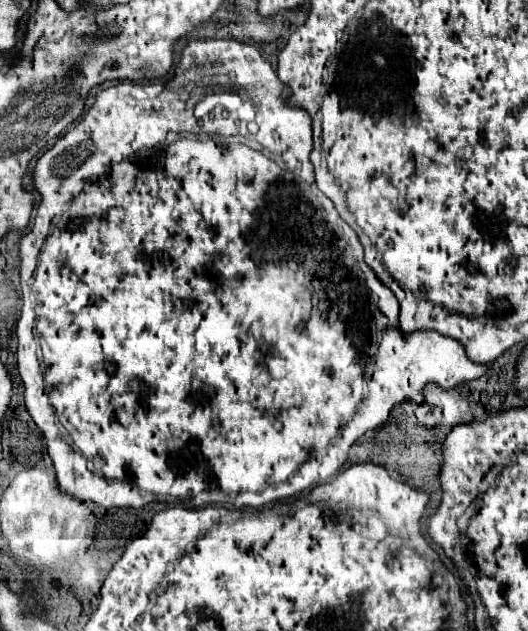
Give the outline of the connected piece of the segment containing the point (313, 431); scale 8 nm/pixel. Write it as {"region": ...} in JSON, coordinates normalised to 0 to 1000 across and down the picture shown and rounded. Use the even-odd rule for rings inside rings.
{"region":[[[394,62],[394,65],[360,65],[352,71],[352,78],[341,87],[341,100],[330,106],[330,116],[314,132],[231,128],[223,135],[212,135],[189,144],[182,154],[182,163],[174,166],[174,173],[159,179],[155,192],[121,217],[114,217],[102,227],[102,233],[91,236],[72,252],[72,261],[64,268],[64,293],[76,303],[80,319],[72,325],[72,341],[64,347],[64,357],[57,360],[57,369],[49,369],[34,384],[45,479],[34,521],[30,521],[34,588],[45,604],[49,648],[87,693],[91,721],[100,731],[110,775],[117,781],[129,784],[136,781],[133,788],[174,794],[201,807],[208,803],[269,807],[280,797],[295,797],[295,794],[299,797],[330,797],[348,791],[364,794],[371,784],[386,778],[394,778],[409,797],[424,794],[443,803],[500,800],[511,794],[561,788],[572,778],[587,778],[598,769],[610,769],[625,756],[633,756],[640,743],[652,737],[663,705],[693,683],[727,670],[739,658],[739,648],[750,639],[761,639],[761,635],[788,635],[792,642],[803,639],[799,620],[811,607],[826,607],[841,616],[856,616],[871,607],[883,607],[928,591],[932,585],[928,575],[898,575],[883,563],[879,547],[871,547],[871,540],[856,534],[833,531],[826,525],[758,528],[754,477],[746,464],[735,455],[727,455],[712,442],[705,426],[693,420],[689,395],[678,382],[678,372],[640,341],[633,322],[598,296],[595,268],[587,258],[587,239],[591,239],[587,185],[583,179],[572,179],[572,173],[553,173],[538,163],[538,135],[530,132],[511,100],[500,97],[496,87],[470,68],[455,68],[447,62]],[[428,135],[458,135],[458,141],[466,141],[485,173],[481,192],[489,198],[489,211],[481,214],[481,220],[500,236],[508,236],[508,242],[496,236],[477,236],[470,227],[455,227],[443,220],[386,217],[375,211],[364,211],[364,217],[356,217],[356,204],[364,204],[364,198],[352,201],[356,195],[352,163],[364,157],[367,147],[379,151],[379,144],[409,141],[409,138],[428,141]],[[322,208],[337,208],[326,217],[330,223],[314,220]],[[534,281],[545,281],[561,293],[561,306],[572,309],[572,328],[504,328],[508,293]],[[723,521],[727,521],[727,534],[720,534],[720,559],[712,559],[712,575],[705,578],[705,563],[708,563],[705,544],[716,537]],[[602,724],[606,724],[606,750],[602,746],[561,750],[583,727],[595,727],[598,734]]]}

